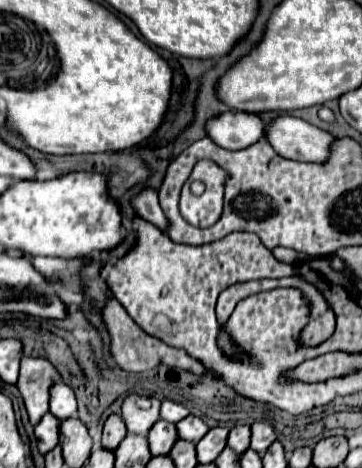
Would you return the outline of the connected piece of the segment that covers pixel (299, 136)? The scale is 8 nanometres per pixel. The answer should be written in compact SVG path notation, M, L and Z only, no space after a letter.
M279 117L267 125L267 141L287 159L323 163L329 157L335 137L303 119Z

